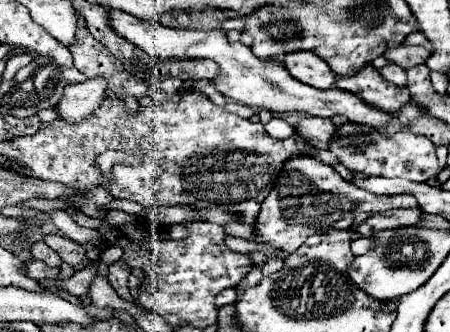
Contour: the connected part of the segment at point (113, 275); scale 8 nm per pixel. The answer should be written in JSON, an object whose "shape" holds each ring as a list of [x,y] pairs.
{"shape":[[[119,261],[119,263],[113,263],[113,265],[109,265],[109,283],[117,289],[117,293],[121,293],[125,299],[129,299],[129,301],[135,301],[133,299],[133,295],[129,293],[128,286],[128,277],[131,271],[129,271],[129,267],[123,263],[123,261]]]}

